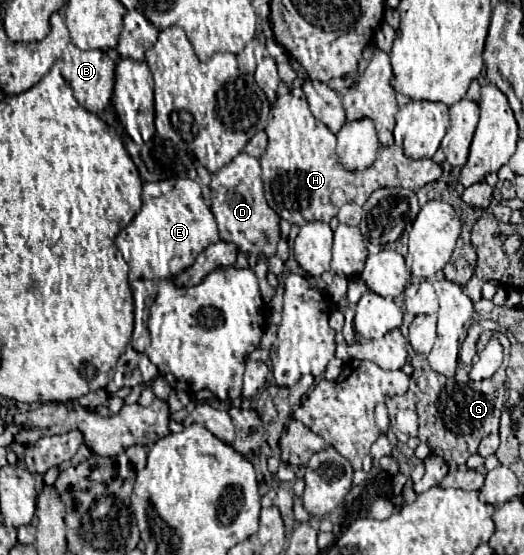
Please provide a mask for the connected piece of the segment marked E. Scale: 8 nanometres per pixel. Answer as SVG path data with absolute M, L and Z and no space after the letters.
M164 179L144 185L142 209L116 237L126 262L116 258L116 263L128 271L128 278L132 275L128 285L134 279L168 279L190 267L208 245L218 241L218 225L202 197L200 185L192 179Z

